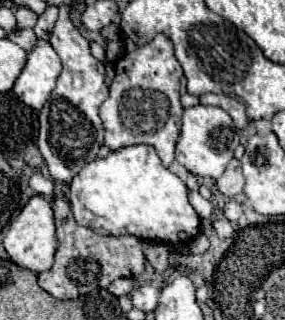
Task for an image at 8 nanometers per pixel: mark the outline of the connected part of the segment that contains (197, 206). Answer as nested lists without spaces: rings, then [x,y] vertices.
[[[189,191],[189,203],[191,203],[191,207],[197,211],[197,215],[199,215],[201,219],[211,217],[211,213],[213,213],[213,205],[211,205],[211,201],[203,199],[197,191]]]

